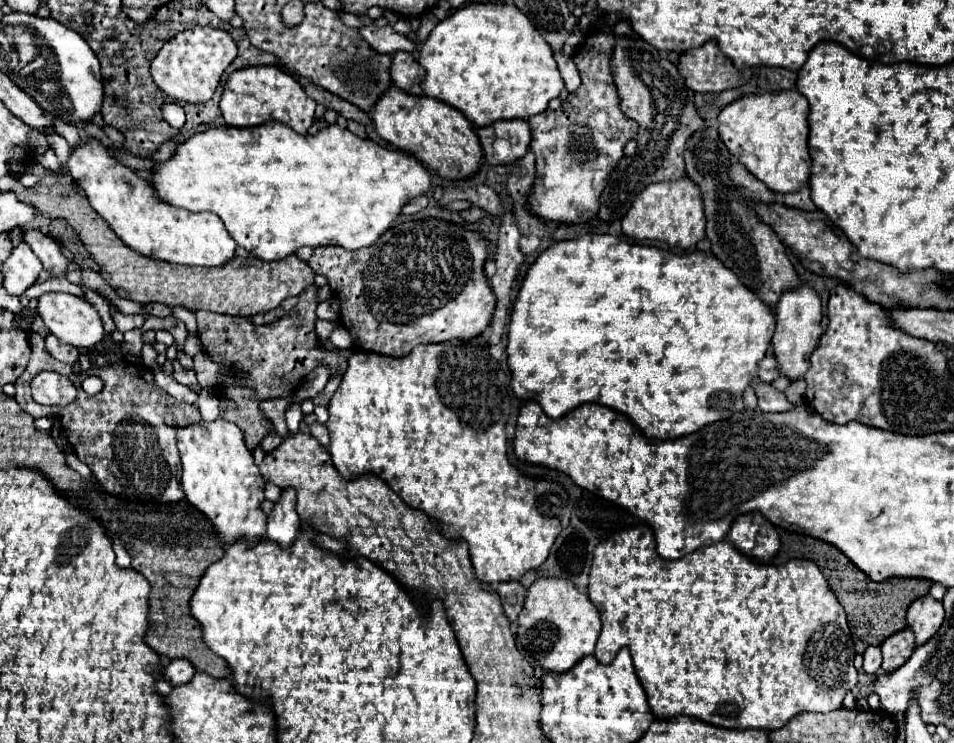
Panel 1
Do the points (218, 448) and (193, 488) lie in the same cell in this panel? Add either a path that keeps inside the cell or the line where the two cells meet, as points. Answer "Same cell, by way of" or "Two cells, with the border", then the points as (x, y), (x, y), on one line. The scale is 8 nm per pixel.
Same cell, by way of (218, 460), (197, 492)

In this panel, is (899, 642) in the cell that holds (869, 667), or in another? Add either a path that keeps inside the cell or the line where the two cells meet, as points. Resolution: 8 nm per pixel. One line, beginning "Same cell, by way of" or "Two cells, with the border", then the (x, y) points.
Two cells, with the border (880, 646), (883, 657), (881, 668)

